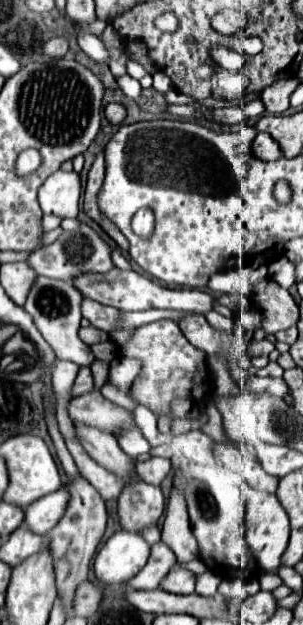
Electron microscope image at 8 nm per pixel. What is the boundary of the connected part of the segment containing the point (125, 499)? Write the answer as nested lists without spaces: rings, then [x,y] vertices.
[[[147,482],[127,484],[119,496],[119,524],[127,532],[141,532],[155,526],[165,508],[165,498],[159,486]]]

